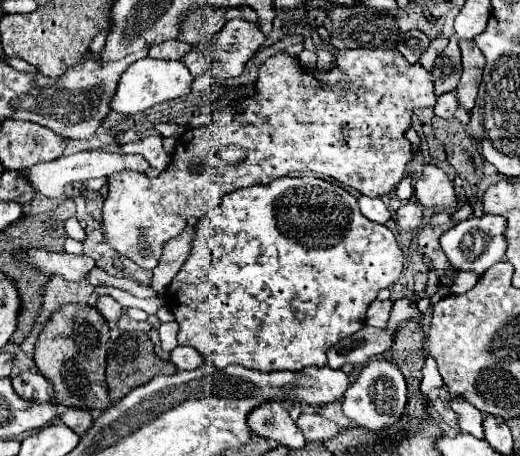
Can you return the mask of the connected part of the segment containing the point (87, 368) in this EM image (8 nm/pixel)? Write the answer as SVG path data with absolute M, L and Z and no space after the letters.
M66 304L50 316L42 332L38 334L34 362L40 368L40 374L44 374L52 382L58 404L88 410L106 410L110 406L108 388L104 380L106 342L108 322L90 304Z

